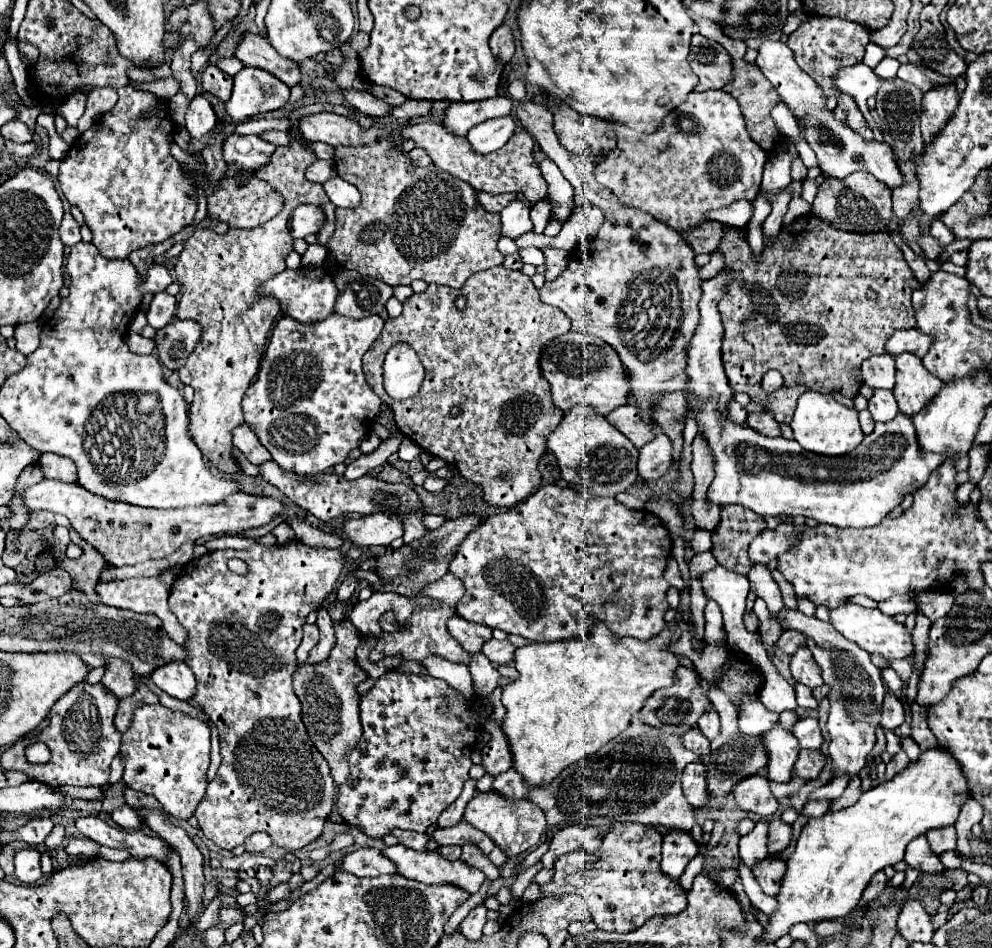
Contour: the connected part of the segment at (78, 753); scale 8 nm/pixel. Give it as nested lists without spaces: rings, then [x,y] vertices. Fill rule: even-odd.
[[[77,683],[69,693],[65,693],[51,709],[51,721],[49,725],[35,735],[33,739],[17,741],[13,747],[3,751],[1,755],[1,767],[5,771],[23,771],[31,779],[49,783],[53,787],[59,785],[97,785],[103,787],[109,781],[111,761],[119,753],[121,747],[121,733],[113,725],[113,717],[117,711],[119,699],[105,689],[105,685],[99,683]],[[33,741],[41,741],[49,747],[51,759],[43,765],[33,765],[25,757],[25,747]]]

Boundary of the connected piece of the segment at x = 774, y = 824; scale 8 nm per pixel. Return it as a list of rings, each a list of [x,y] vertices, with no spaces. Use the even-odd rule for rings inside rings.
[[[771,819],[769,821],[769,853],[779,853],[789,845],[791,839],[791,827],[785,825],[781,819]]]

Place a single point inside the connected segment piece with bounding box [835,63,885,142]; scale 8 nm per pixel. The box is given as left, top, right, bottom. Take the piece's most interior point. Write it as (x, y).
(861, 81)

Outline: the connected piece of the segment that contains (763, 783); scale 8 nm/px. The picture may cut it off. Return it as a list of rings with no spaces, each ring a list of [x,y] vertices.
[[[761,775],[743,777],[733,789],[735,801],[743,811],[753,811],[759,815],[773,815],[777,811],[777,799],[769,789],[769,783]]]

